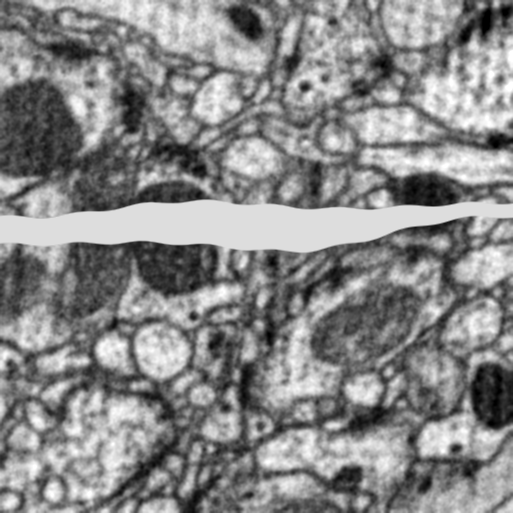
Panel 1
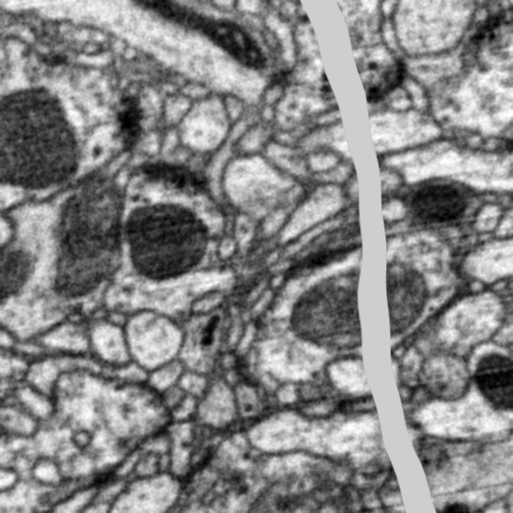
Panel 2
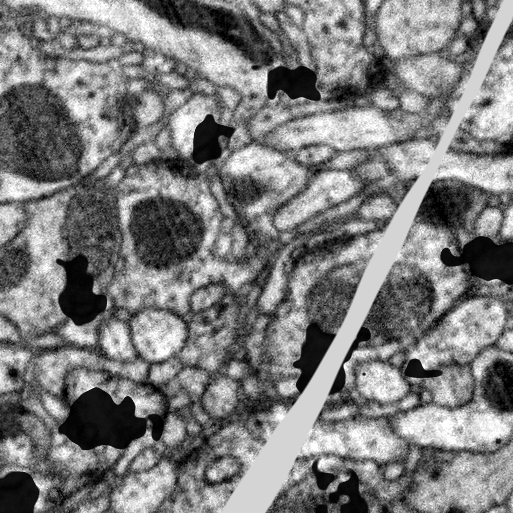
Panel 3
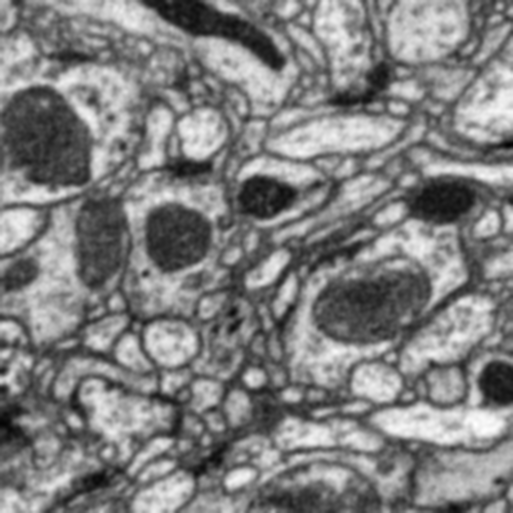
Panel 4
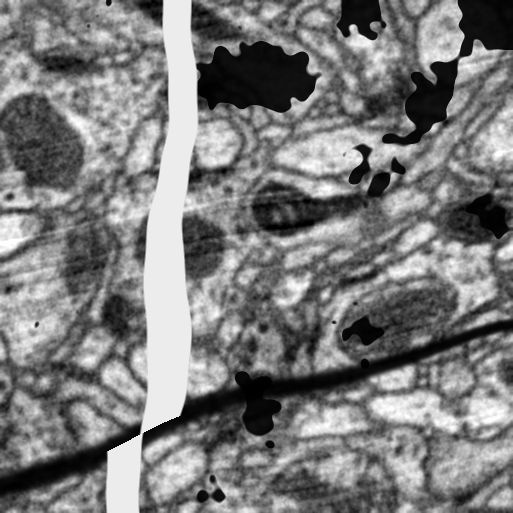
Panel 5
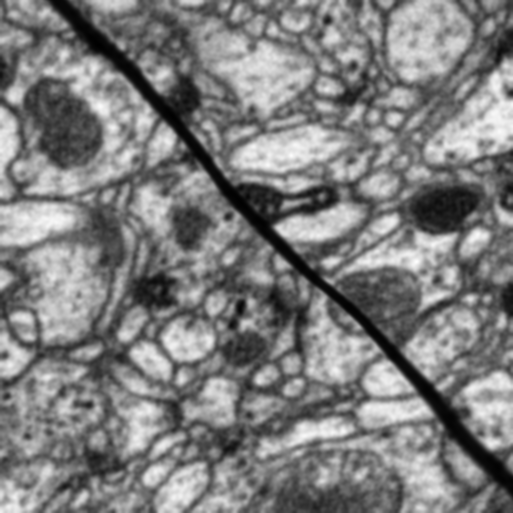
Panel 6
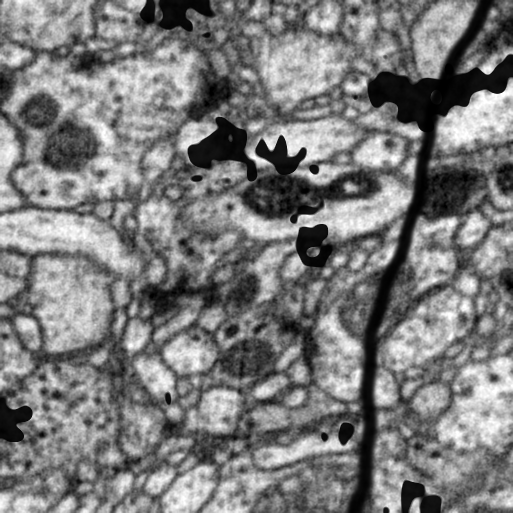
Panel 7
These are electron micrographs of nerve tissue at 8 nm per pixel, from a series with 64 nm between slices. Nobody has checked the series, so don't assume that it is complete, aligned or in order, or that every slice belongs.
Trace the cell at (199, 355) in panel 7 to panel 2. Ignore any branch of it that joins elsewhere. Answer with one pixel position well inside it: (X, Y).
(153, 340)

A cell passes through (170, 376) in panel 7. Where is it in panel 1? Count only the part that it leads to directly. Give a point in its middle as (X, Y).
(111, 351)

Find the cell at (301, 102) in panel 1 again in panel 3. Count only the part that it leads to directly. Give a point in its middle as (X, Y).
(333, 21)

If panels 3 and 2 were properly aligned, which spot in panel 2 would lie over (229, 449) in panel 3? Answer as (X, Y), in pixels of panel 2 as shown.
(236, 459)

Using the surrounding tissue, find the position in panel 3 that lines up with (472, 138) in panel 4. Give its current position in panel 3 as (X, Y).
(475, 139)

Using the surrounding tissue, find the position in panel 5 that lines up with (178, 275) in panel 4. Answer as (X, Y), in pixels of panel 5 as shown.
(200, 289)

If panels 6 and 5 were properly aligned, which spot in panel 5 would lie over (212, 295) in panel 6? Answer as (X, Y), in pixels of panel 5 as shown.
(224, 326)

